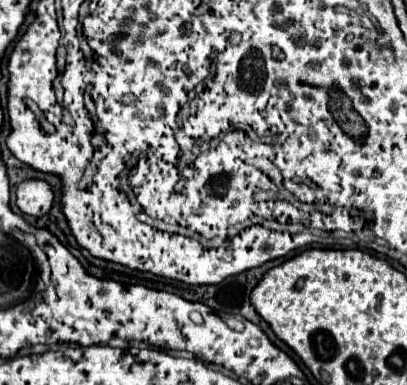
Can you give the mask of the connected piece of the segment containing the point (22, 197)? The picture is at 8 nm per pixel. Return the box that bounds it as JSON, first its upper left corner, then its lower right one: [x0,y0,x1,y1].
[16,180,52,216]

